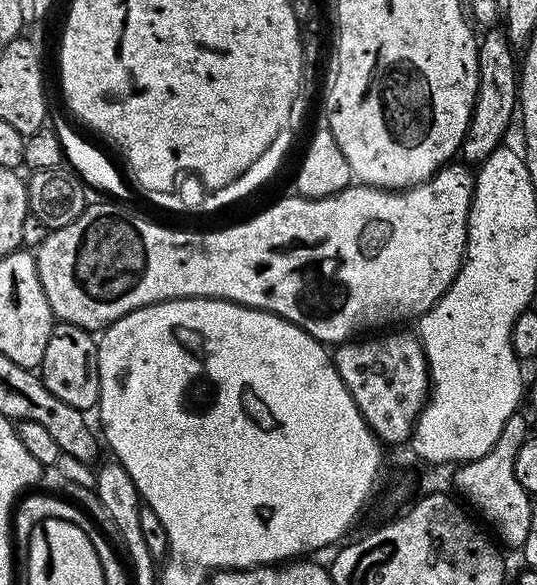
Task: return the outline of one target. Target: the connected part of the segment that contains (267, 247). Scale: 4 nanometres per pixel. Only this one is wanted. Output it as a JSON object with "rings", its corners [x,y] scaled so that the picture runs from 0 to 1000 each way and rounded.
{"rings":[[[847,275],[819,285],[793,313],[778,313],[775,320],[756,321],[749,330],[736,323],[682,316],[655,316],[603,340],[568,340],[555,330],[542,330],[536,340],[516,342],[484,368],[475,368],[454,381],[438,381],[432,388],[415,388],[410,395],[324,395],[318,388],[279,381],[266,368],[250,368],[248,362],[235,361],[220,345],[171,345],[151,364],[151,371],[136,378],[136,385],[121,385],[121,391],[89,395],[84,412],[63,431],[63,438],[80,499],[104,547],[114,552],[134,552],[171,569],[190,568],[225,542],[287,518],[305,518],[317,511],[421,511],[426,518],[447,518],[451,525],[475,525],[480,532],[521,538],[525,545],[536,545],[540,552],[551,552],[559,562],[575,568],[596,586],[629,590],[659,581],[670,569],[689,568],[683,566],[689,559],[721,562],[730,556],[749,554],[743,552],[749,545],[778,547],[782,538],[790,538],[823,508],[851,474],[870,432],[870,366],[877,356],[881,328],[885,309],[879,287]]]}

